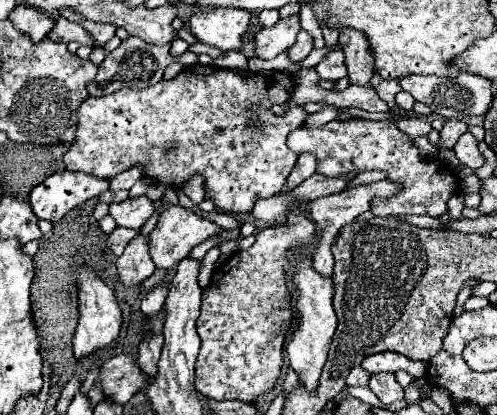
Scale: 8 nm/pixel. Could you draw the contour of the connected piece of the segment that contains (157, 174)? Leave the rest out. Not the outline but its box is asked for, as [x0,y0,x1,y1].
[63,65,307,213]

